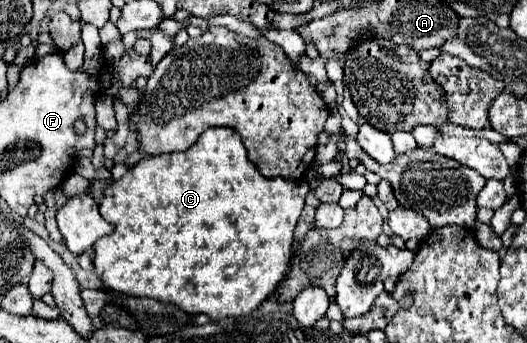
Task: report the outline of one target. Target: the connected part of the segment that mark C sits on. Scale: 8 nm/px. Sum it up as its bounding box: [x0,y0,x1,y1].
[94,127,310,321]

